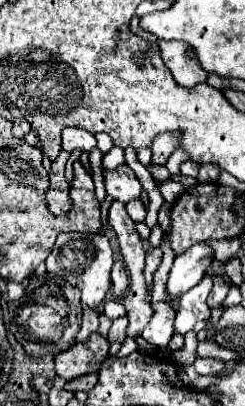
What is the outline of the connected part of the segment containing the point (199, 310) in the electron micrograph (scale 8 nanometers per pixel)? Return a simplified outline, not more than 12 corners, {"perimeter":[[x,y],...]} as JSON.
{"perimeter":[[204,276],[178,300],[174,330],[186,334],[210,320],[212,278]]}

